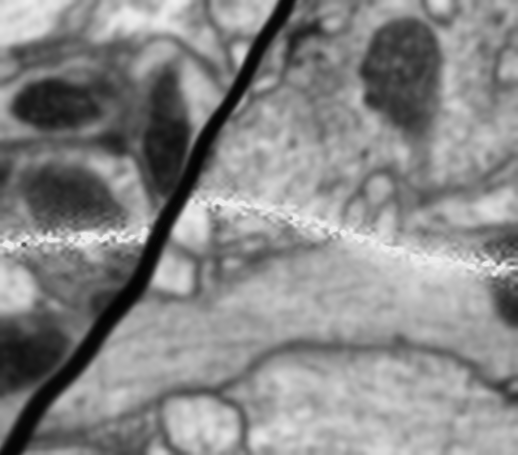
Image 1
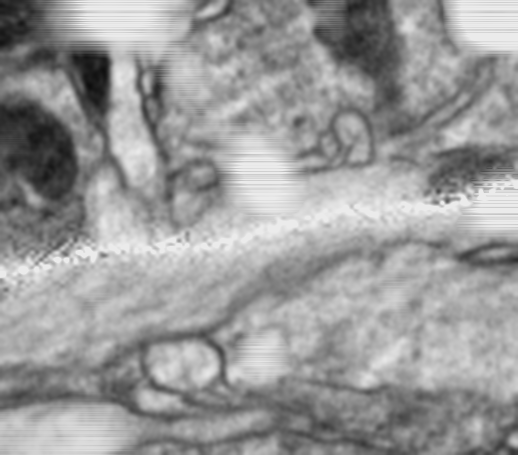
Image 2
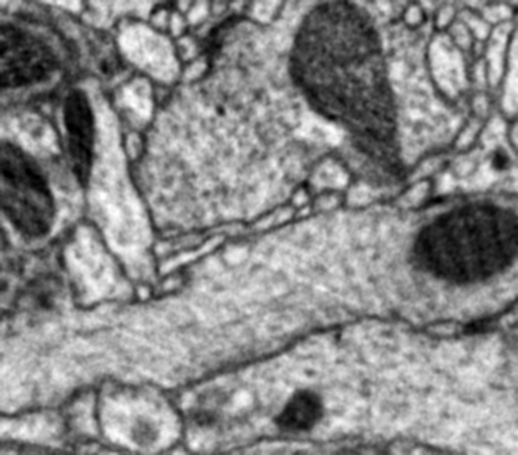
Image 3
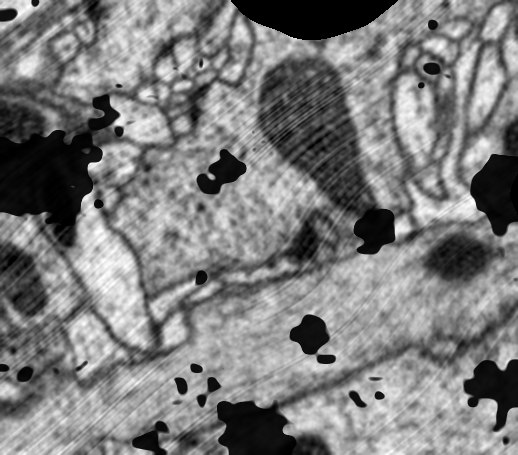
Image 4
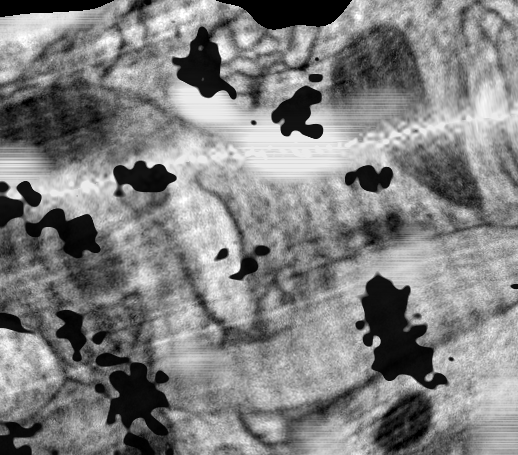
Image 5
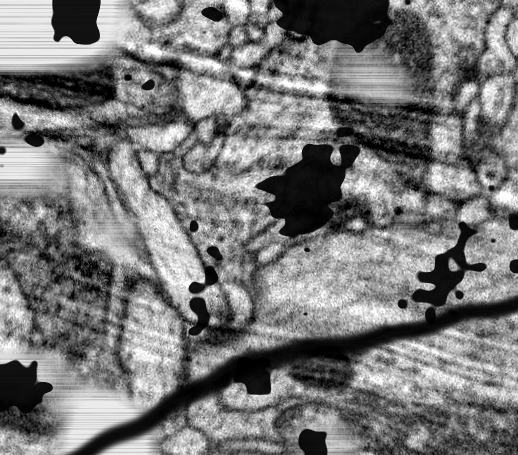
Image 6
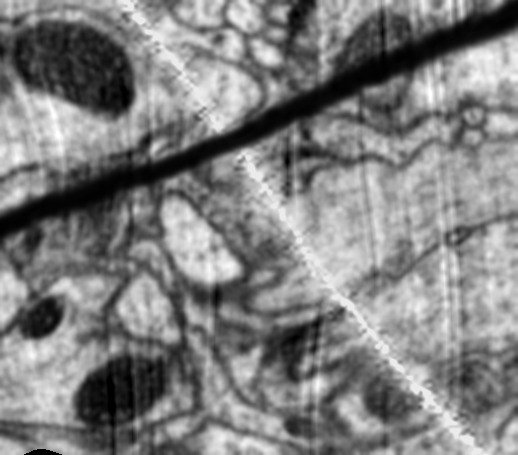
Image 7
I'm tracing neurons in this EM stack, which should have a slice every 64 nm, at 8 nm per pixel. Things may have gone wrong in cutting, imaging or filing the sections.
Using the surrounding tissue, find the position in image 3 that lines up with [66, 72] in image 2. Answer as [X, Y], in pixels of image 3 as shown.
[48, 113]

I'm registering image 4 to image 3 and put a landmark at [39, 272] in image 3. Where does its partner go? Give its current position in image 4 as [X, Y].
[39, 345]

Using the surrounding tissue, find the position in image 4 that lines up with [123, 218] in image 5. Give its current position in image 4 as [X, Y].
[36, 245]

